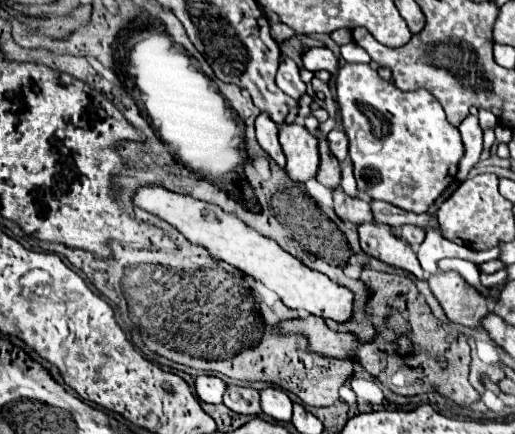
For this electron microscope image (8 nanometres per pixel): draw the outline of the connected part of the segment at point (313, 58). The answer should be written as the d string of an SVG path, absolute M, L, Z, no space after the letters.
M312 46L302 54L302 62L308 70L316 72L316 70L328 70L328 72L336 72L338 68L338 60L332 54L332 50L328 50L326 46Z

